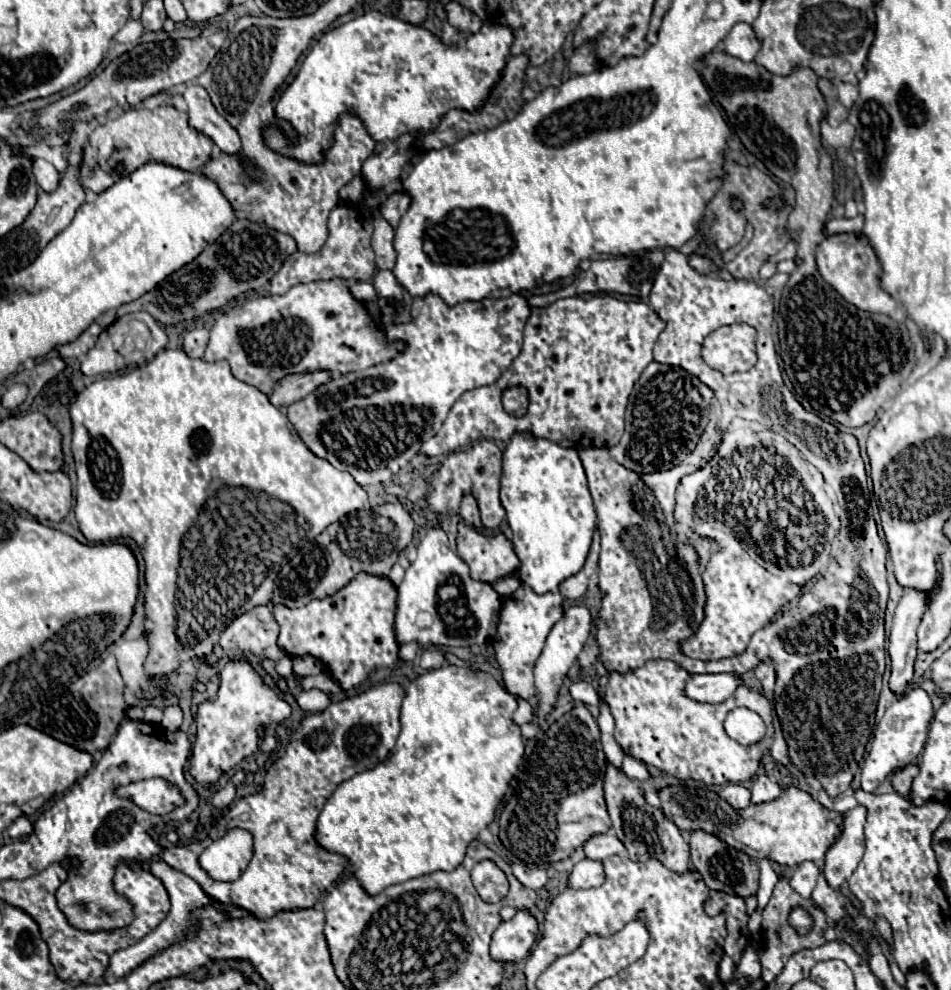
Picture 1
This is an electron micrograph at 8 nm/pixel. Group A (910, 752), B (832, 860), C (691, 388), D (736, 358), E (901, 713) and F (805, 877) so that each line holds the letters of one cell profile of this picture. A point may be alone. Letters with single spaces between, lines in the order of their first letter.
A E
B
C
D
F

